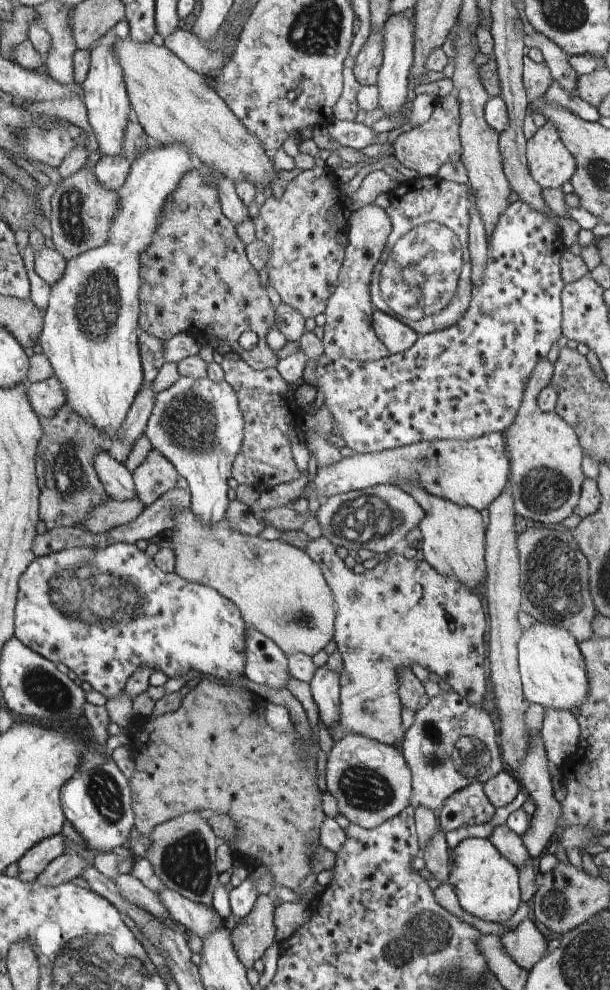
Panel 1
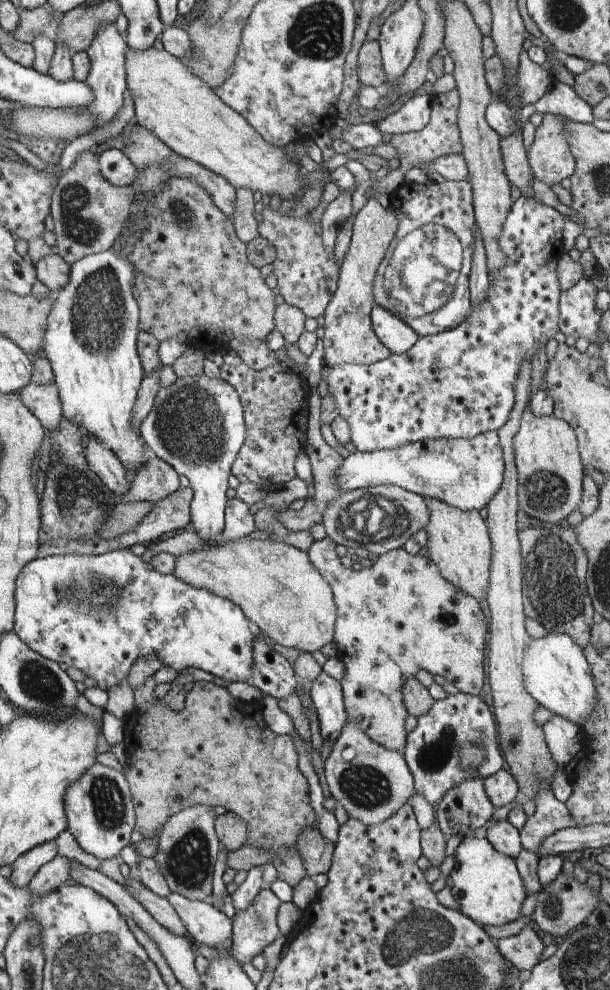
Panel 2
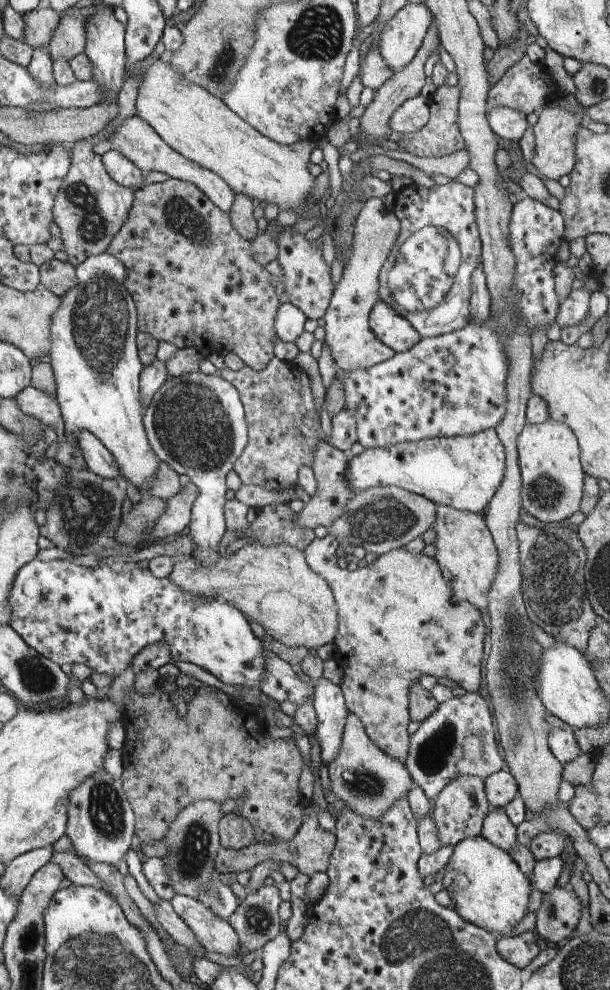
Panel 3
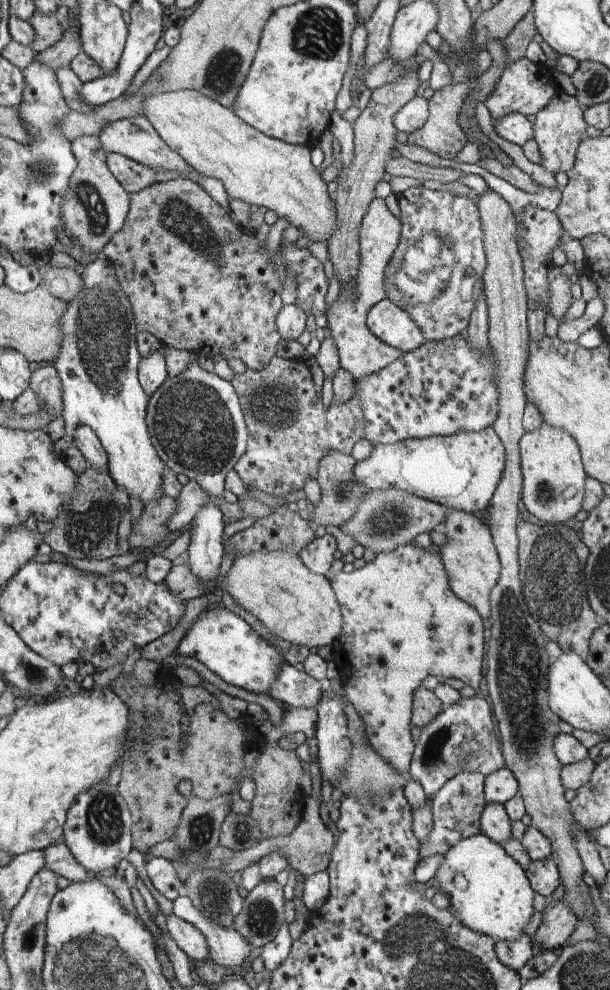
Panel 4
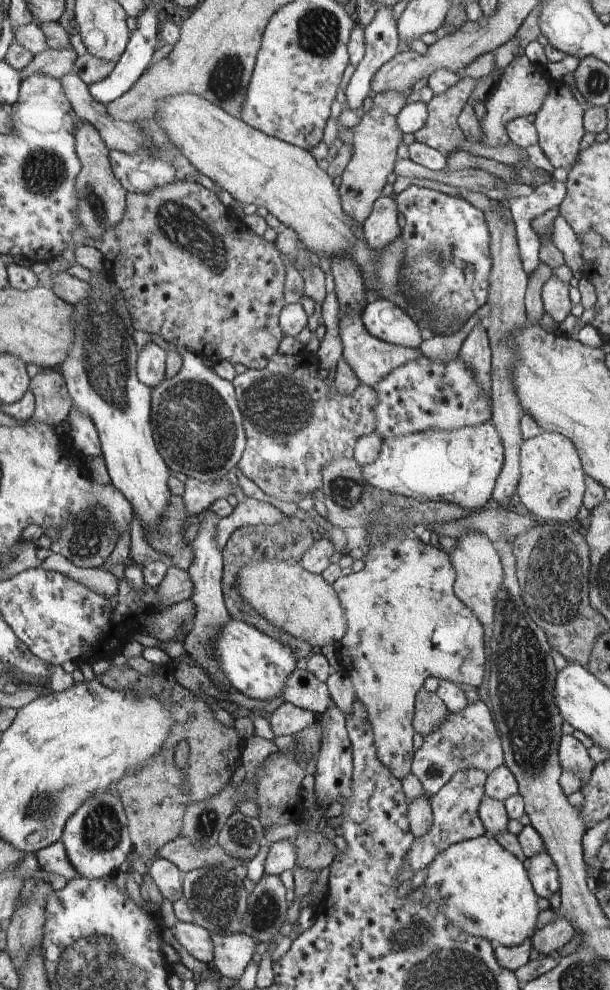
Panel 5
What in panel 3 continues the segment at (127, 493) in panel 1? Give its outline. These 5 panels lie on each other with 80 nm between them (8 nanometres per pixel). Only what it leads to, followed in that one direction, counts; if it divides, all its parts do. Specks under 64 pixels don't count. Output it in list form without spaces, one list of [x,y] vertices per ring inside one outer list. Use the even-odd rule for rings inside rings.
[[[88,430],[79,431],[76,436],[76,444],[82,450],[87,462],[87,468],[102,478],[116,480],[119,476],[119,468],[112,453],[104,446],[104,443]]]

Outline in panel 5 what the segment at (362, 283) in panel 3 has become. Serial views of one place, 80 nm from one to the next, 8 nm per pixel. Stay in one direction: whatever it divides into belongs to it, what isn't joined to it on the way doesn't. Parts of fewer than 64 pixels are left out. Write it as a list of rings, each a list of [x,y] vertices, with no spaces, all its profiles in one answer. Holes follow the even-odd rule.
[[[380,197],[373,204],[370,216],[363,222],[367,245],[379,253],[388,243],[401,234],[397,221],[398,202],[391,197]],[[360,314],[354,317],[342,316],[340,318],[340,338],[343,344],[343,357],[359,378],[360,384],[374,387],[383,379],[386,379],[395,368],[402,367],[406,363],[419,359],[423,352],[419,347],[407,347],[380,340],[372,336],[363,325]]]

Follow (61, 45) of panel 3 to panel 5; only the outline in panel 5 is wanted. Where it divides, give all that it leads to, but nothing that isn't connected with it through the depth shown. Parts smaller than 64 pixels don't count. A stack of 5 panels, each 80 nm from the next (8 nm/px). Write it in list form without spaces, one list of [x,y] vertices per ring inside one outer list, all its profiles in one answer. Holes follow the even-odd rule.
[[[48,49],[40,54],[33,55],[31,63],[19,71],[21,80],[32,75],[46,75],[61,81],[63,76],[72,72],[77,55],[72,49]]]

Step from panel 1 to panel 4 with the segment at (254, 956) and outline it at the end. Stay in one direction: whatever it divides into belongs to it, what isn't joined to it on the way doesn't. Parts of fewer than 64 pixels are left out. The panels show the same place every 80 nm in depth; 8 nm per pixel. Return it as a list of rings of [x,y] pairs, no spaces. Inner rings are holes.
[[[262,879],[255,888],[249,891],[243,902],[243,910],[236,916],[232,928],[238,931],[252,948],[264,946],[275,939],[278,928],[284,925],[284,894],[282,886],[276,879]]]

